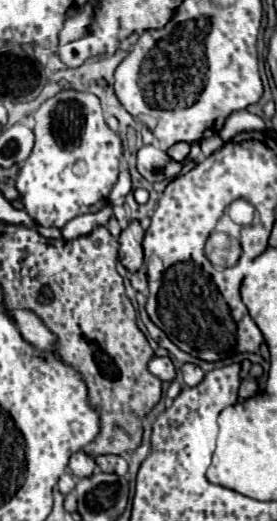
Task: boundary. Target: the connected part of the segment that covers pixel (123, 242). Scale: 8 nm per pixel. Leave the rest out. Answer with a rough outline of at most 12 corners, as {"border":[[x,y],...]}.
{"border":[[133,220],[119,235],[119,261],[130,272],[143,267],[145,231]]}

